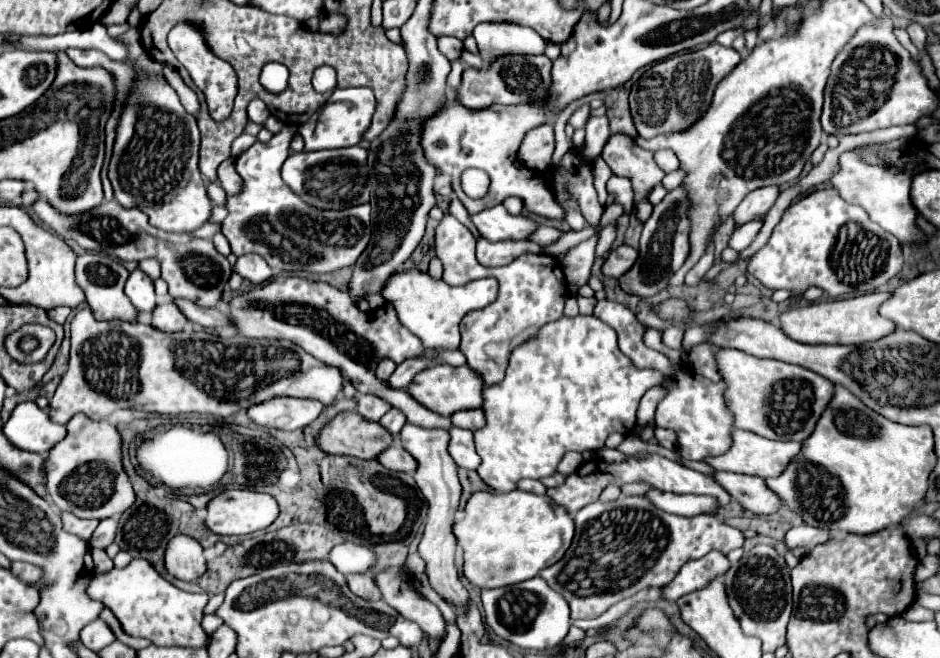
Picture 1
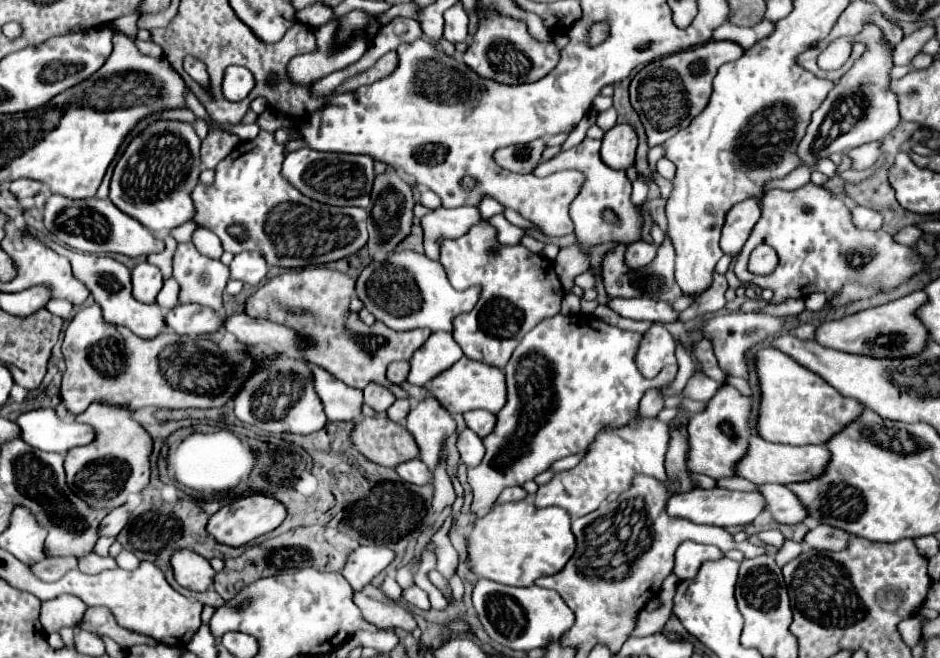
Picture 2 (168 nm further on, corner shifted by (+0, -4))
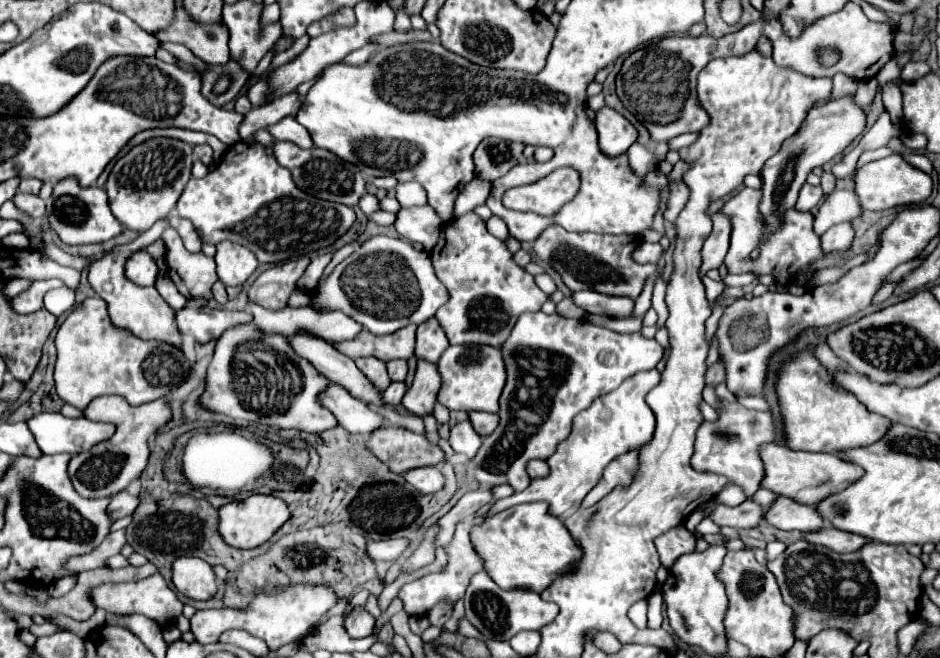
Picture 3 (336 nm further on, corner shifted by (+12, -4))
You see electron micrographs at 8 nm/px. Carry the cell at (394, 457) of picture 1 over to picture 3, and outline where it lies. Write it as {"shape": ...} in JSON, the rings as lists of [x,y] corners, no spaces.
{"shape":[[[422,466],[416,470],[408,470],[402,476],[408,484],[412,484],[422,494],[438,492],[444,486],[444,476],[440,474],[440,470],[436,466]]]}

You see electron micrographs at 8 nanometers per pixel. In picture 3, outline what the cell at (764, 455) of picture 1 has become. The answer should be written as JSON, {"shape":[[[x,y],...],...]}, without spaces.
{"shape":[[[776,442],[760,446],[760,458],[764,462],[764,478],[760,482],[760,488],[768,488],[774,494],[788,496],[802,504],[816,504],[822,498],[844,490],[848,484],[862,476],[862,470],[858,466],[844,462],[834,454],[796,452]]]}

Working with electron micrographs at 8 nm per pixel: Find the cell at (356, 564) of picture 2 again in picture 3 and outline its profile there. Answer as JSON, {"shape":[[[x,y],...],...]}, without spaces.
{"shape":[[[396,538],[396,540],[382,540],[382,542],[368,542],[364,554],[368,554],[368,558],[372,558],[372,562],[394,562],[402,550],[406,548],[408,540],[404,538]]]}

